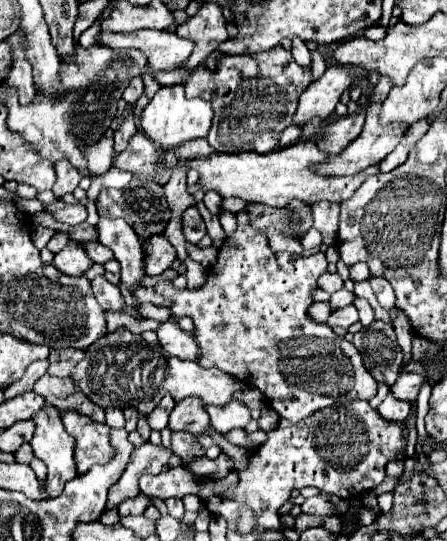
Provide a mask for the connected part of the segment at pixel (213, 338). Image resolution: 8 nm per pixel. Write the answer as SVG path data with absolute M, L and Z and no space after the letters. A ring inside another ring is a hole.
M246 210L236 212L238 226L224 240L218 250L218 260L208 270L206 284L200 288L182 288L176 290L172 280L158 280L154 286L156 294L172 300L174 316L190 316L194 322L194 338L200 348L198 364L210 368L212 364L250 388L258 388L270 406L286 420L298 422L308 418L312 412L328 406L330 400L370 400L376 394L378 382L364 368L360 352L352 342L344 340L332 332L328 324L318 324L308 316L308 306L314 302L314 290L318 278L326 272L326 256L316 252L312 256L296 256L296 254L274 254L268 246L268 236L264 230L252 226Z

